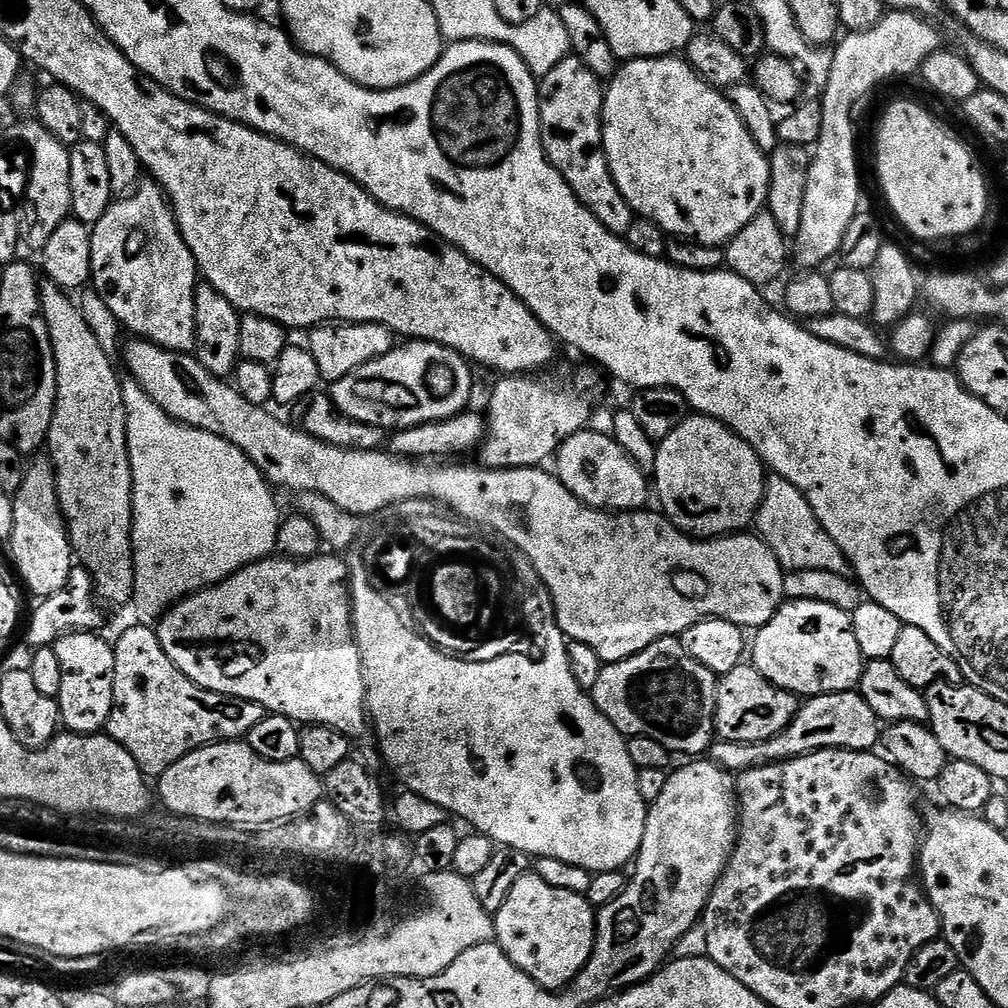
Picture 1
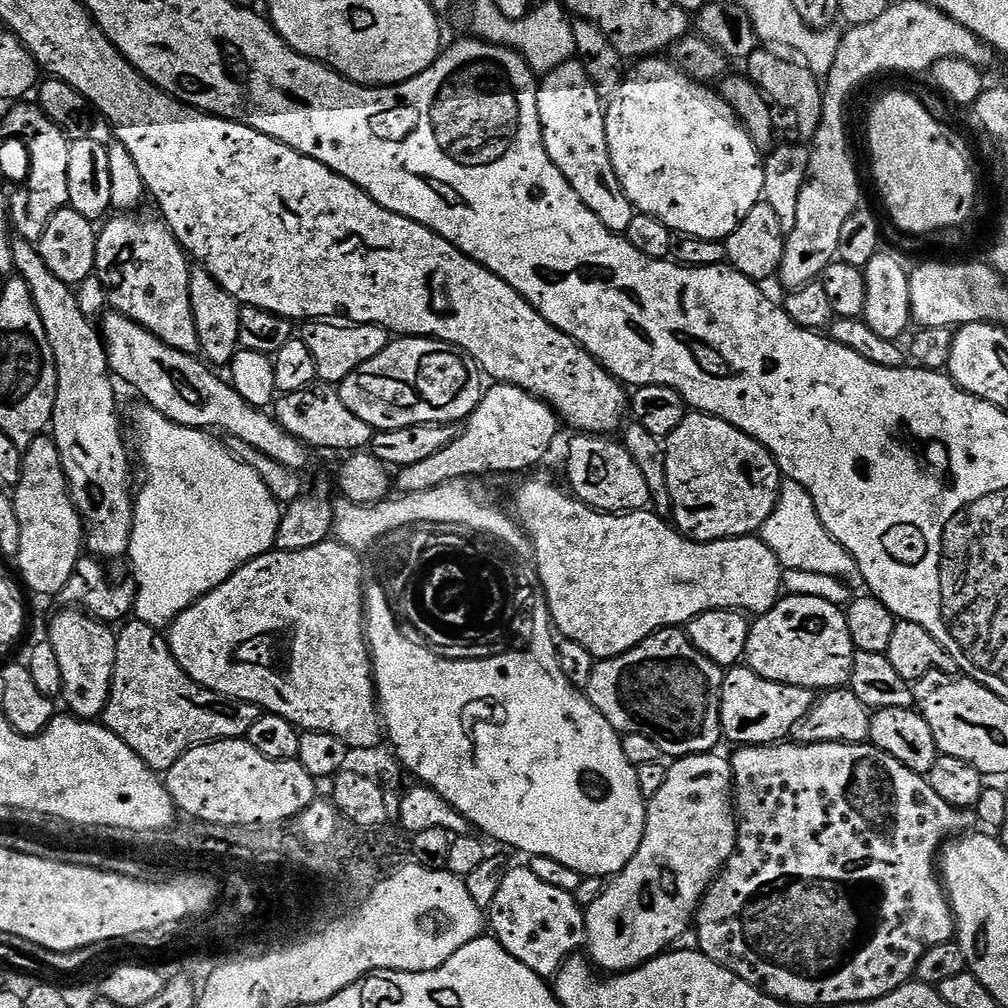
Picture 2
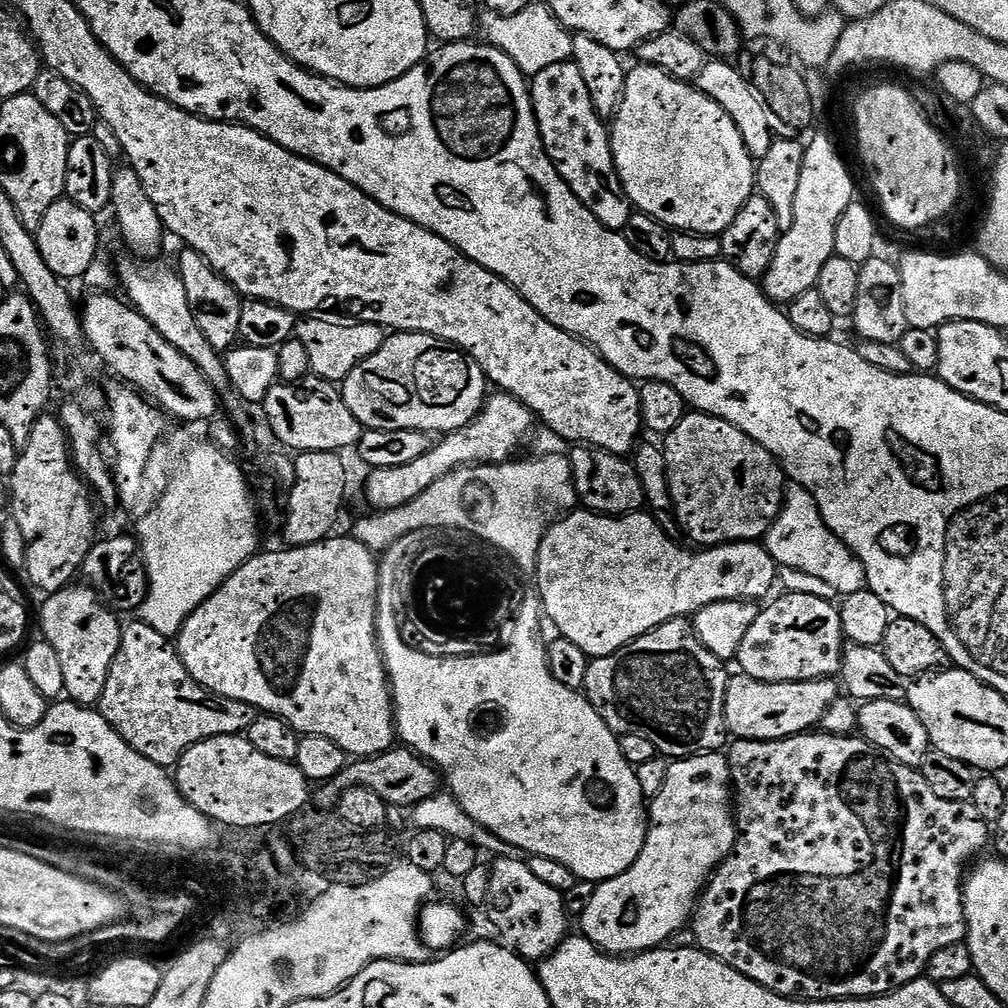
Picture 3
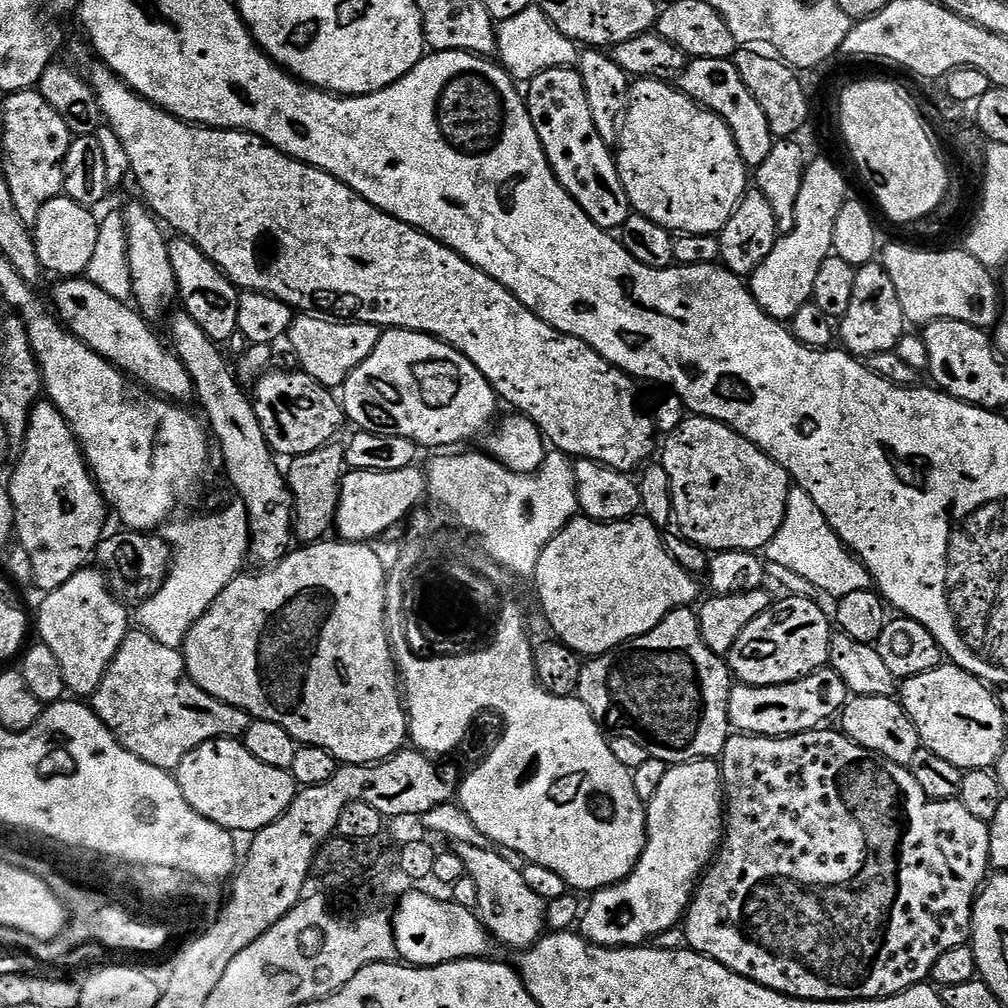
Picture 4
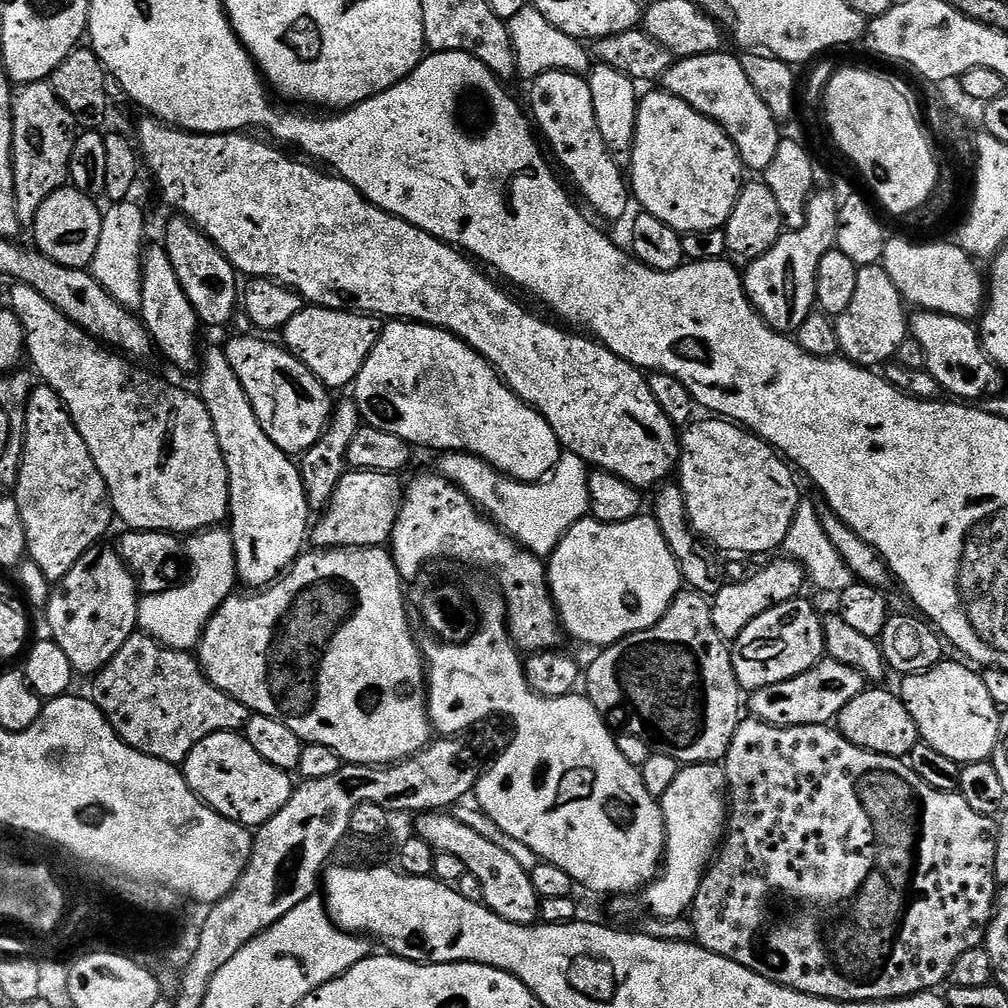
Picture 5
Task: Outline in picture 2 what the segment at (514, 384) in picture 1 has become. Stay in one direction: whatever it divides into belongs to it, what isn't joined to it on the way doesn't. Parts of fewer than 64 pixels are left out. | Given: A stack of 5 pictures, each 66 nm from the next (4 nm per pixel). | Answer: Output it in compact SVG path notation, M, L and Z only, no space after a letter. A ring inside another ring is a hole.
M499 382L491 385L493 388L483 393L480 404L474 409L466 423L459 429L457 436L448 443L438 454L431 458L425 458L422 462L414 462L414 466L406 466L399 469L394 476L401 493L417 492L418 490L430 490L443 484L449 484L451 480L468 480L472 476L504 476L507 472L524 472L535 464L540 464L548 456L556 435L562 429L562 421L556 415L545 400L539 400L537 396L531 396L526 390L522 390L513 384Z

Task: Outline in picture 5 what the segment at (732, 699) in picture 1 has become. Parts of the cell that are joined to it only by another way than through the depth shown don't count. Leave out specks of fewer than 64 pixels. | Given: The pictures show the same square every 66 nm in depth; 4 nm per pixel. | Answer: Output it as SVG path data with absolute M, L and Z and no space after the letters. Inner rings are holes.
M822 659L810 670L790 678L786 682L778 682L774 686L762 686L747 697L746 708L753 717L764 724L789 728L790 726L814 726L815 724L831 725L840 715L840 711L858 694L866 690L866 681L858 670L846 666L837 660Z

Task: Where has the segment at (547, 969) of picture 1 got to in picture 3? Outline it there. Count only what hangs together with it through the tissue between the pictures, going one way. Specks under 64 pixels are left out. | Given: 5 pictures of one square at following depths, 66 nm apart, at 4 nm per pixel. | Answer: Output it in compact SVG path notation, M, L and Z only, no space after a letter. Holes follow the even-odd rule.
M523 859L500 860L491 865L491 870L488 904L492 908L492 924L500 931L499 939L525 960L543 961L570 932L570 913L564 905L564 893L541 882Z

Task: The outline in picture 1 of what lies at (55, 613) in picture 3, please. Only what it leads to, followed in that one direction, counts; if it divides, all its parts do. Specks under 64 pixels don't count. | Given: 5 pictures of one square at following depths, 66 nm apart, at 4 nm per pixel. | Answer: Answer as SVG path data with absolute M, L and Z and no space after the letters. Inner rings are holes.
M95 631L67 632L54 645L62 670L62 690L58 697L60 719L69 732L95 736L105 731L114 702L114 647Z

